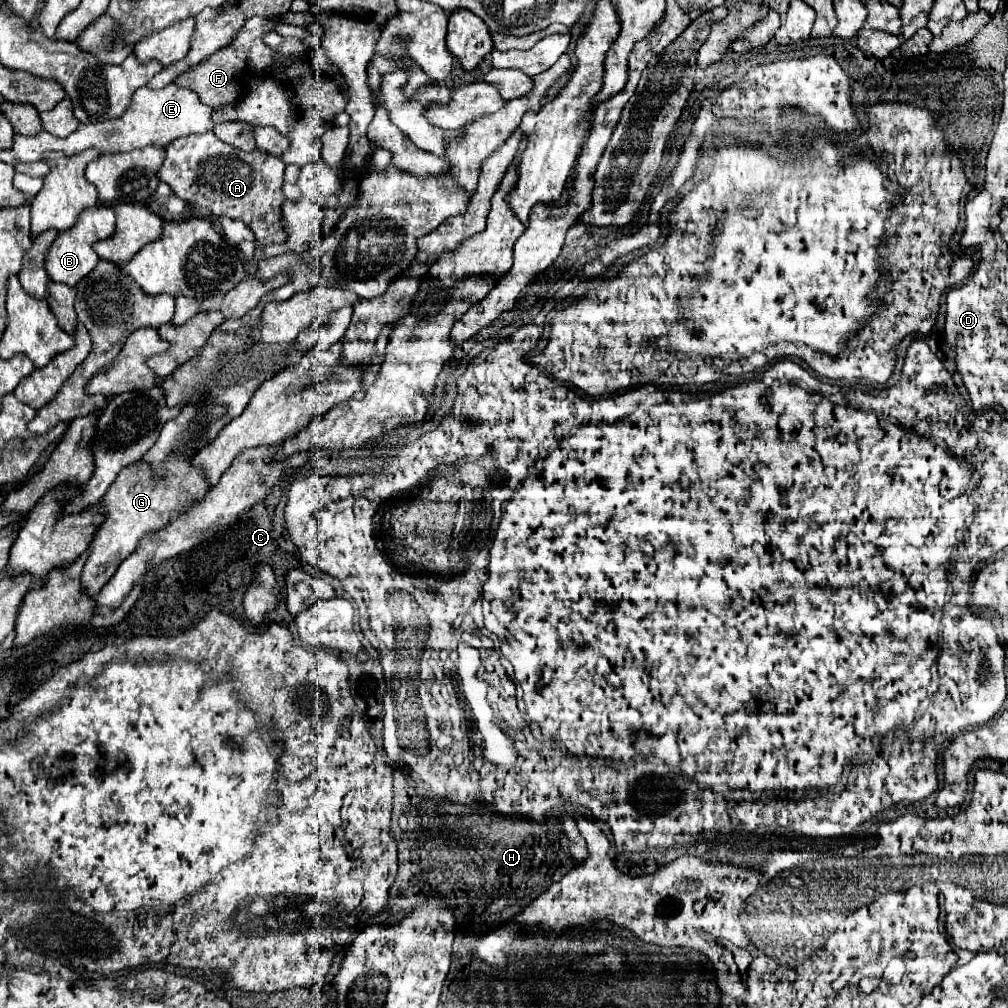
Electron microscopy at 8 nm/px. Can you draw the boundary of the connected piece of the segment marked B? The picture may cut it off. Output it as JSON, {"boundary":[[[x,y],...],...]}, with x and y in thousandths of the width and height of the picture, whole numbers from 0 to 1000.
{"boundary":[[[94,204],[78,214],[78,220],[74,226],[59,232],[47,250],[45,258],[45,268],[53,280],[66,282],[66,284],[76,284],[86,272],[90,272],[90,266],[98,262],[98,254],[92,248],[92,242],[98,238],[104,238],[114,230],[114,212],[108,208],[108,204]]]}

